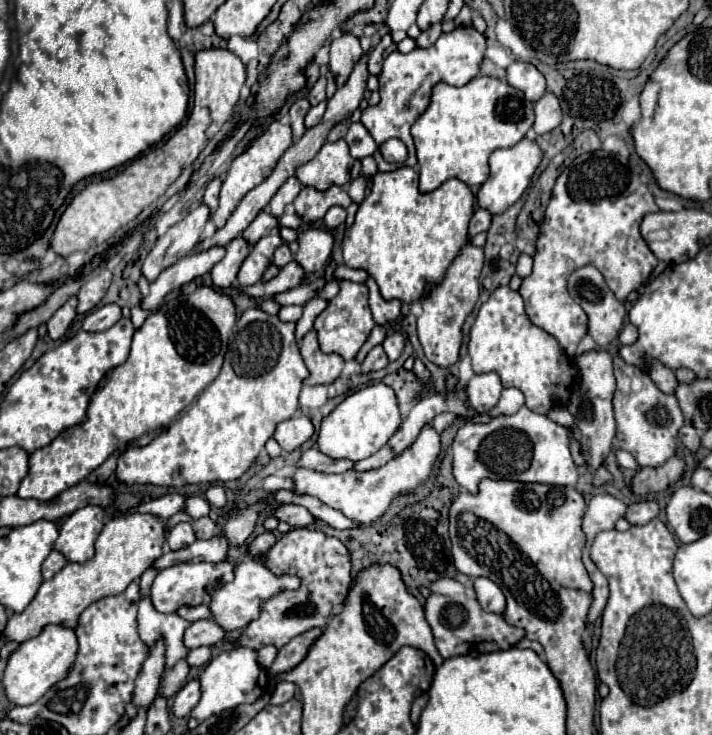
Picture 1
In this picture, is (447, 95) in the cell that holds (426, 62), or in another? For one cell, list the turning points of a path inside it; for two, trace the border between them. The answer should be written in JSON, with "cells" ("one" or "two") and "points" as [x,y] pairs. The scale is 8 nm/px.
{"cells":"two","points":[[418,168],[416,148],[410,131],[415,120],[427,109],[433,86],[439,82],[458,87],[464,86],[475,76],[480,75]]}

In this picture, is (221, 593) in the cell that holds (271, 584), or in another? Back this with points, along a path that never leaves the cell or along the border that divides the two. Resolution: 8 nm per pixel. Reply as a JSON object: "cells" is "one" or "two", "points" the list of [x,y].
{"cells":"one","points":[[227,596]]}

